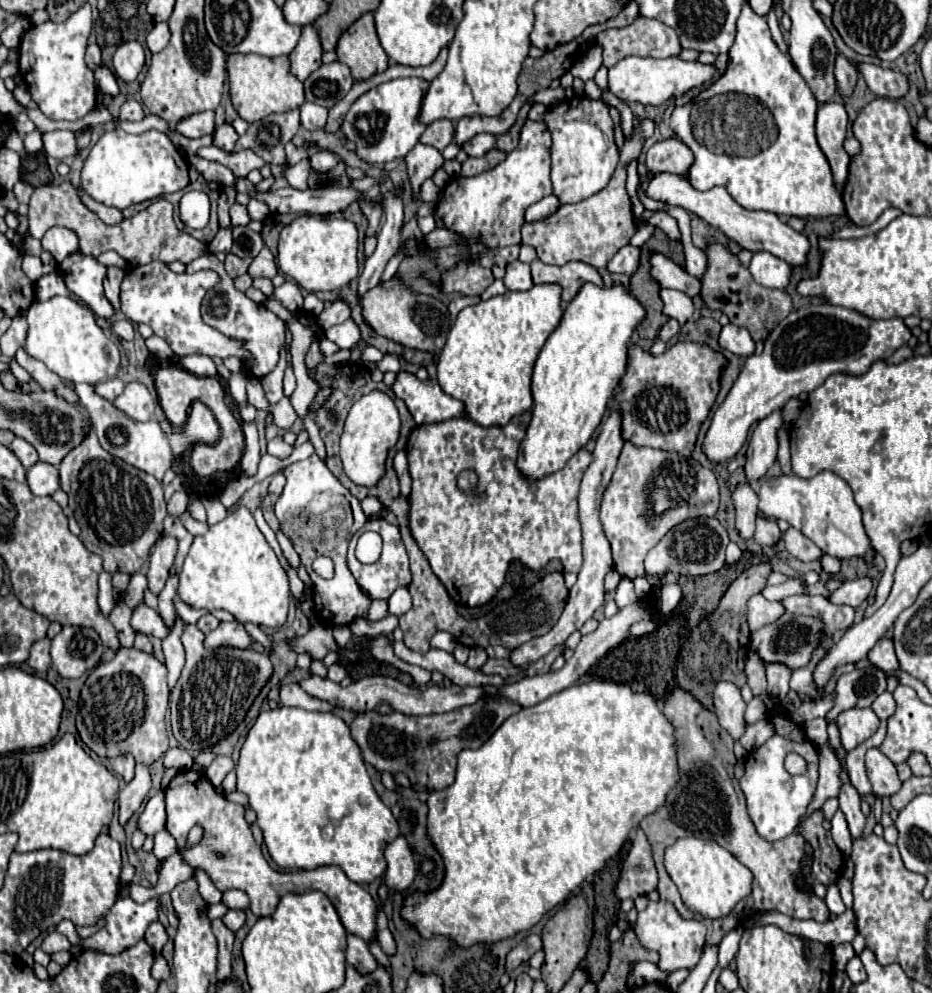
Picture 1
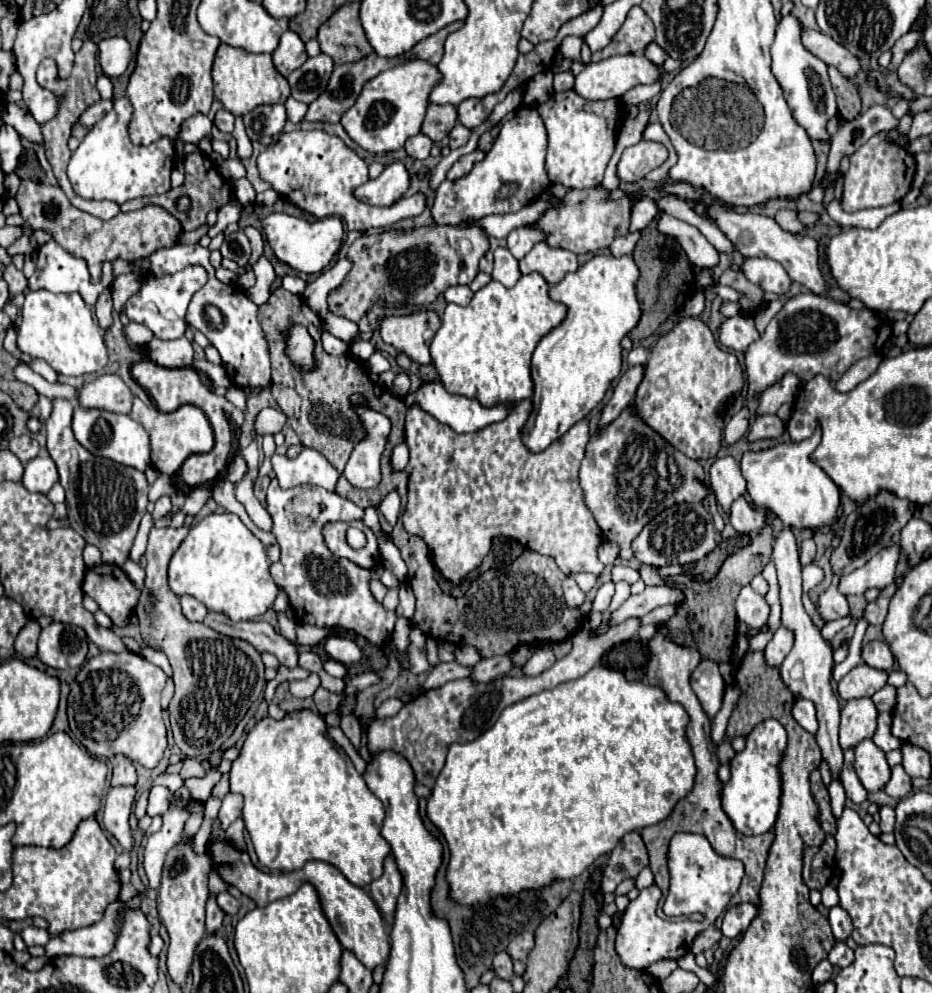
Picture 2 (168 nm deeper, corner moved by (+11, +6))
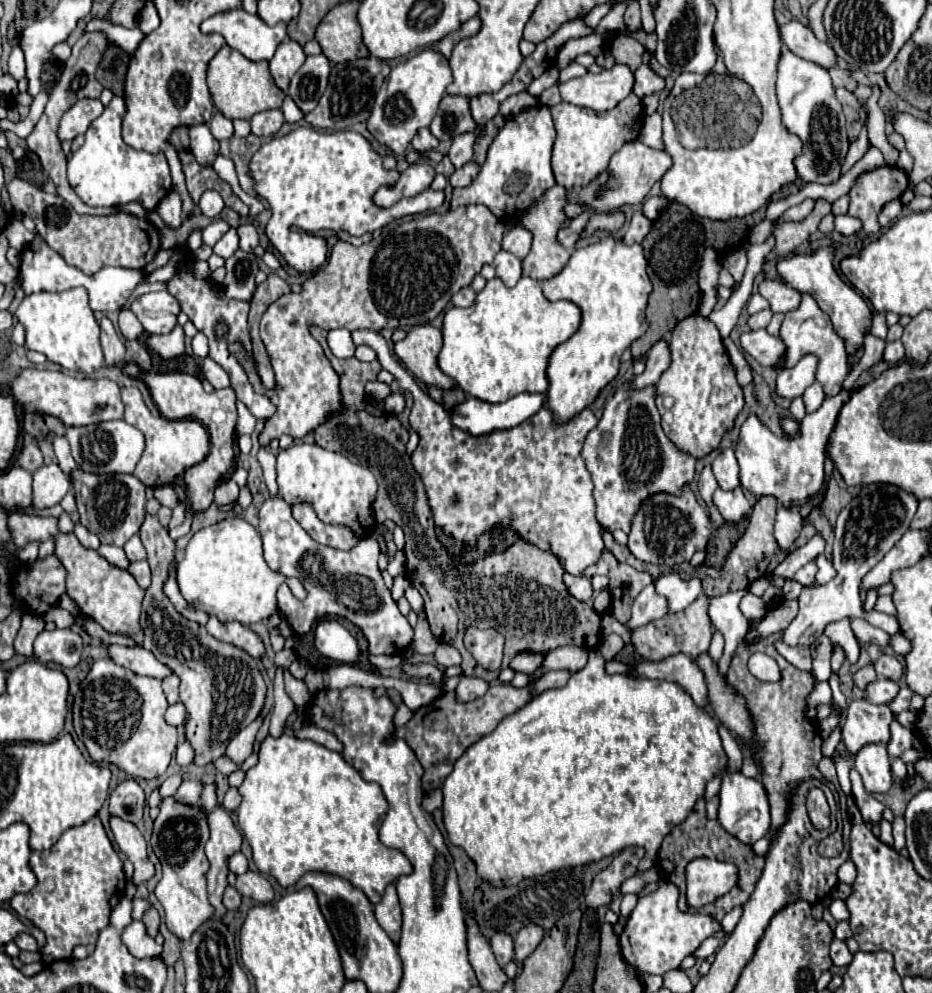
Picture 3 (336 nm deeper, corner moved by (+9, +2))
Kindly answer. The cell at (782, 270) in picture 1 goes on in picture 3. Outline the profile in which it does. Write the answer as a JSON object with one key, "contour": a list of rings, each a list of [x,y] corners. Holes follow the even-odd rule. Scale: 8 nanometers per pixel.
{"contour":[[[767,279],[759,285],[759,293],[771,303],[773,313],[795,311],[799,307],[799,301],[801,301],[801,293],[783,281]]]}

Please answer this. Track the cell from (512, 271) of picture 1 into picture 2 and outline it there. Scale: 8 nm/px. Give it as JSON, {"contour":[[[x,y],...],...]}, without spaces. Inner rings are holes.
{"contour":[[[497,247],[495,249],[495,267],[493,267],[493,279],[503,283],[505,287],[513,287],[521,277],[517,259],[509,253],[509,249]]]}

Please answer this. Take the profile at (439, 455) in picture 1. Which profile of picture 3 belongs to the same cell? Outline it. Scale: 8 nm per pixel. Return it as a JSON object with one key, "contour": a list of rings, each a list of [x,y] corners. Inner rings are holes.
{"contour":[[[353,331],[353,341],[355,345],[369,345],[377,353],[377,359],[381,361],[383,369],[387,369],[397,379],[401,389],[409,389],[413,393],[415,405],[411,409],[409,423],[411,429],[415,429],[421,435],[421,441],[419,447],[413,451],[411,461],[425,483],[429,505],[435,515],[435,525],[439,525],[445,535],[463,541],[465,551],[469,551],[481,533],[501,523],[505,527],[511,525],[511,529],[517,531],[525,541],[559,557],[559,561],[565,565],[565,571],[573,575],[581,575],[585,567],[597,563],[605,545],[601,539],[601,525],[595,519],[593,483],[581,459],[583,441],[587,433],[597,425],[597,417],[589,407],[565,423],[557,423],[551,409],[543,407],[537,415],[513,429],[473,437],[457,429],[451,423],[449,413],[445,413],[445,409],[439,403],[435,403],[427,393],[421,391],[415,379],[393,359],[383,335],[379,335],[377,331]]]}

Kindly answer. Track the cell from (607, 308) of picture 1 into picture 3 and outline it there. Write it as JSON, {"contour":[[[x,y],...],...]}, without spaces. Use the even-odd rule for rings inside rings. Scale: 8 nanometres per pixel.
{"contour":[[[607,235],[595,243],[575,249],[567,265],[555,277],[541,281],[541,289],[549,301],[567,299],[583,311],[579,331],[553,351],[547,367],[547,405],[557,421],[569,421],[589,407],[599,391],[617,377],[619,359],[625,347],[645,335],[645,309],[653,285],[647,275],[643,247],[625,245],[623,241]]]}

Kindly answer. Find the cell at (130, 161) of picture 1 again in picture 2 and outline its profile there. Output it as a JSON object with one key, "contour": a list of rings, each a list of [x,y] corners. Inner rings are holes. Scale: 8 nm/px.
{"contour":[[[127,97],[113,99],[113,109],[95,123],[77,151],[71,155],[67,175],[73,191],[83,199],[109,199],[113,203],[125,203],[135,197],[167,193],[171,189],[169,175],[175,161],[173,141],[161,137],[153,145],[133,145],[129,137],[129,121],[133,117],[133,105]]]}

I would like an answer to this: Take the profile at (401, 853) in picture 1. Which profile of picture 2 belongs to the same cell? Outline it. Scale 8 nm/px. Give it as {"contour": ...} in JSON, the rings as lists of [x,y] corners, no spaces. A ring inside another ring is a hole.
{"contour":[[[387,855],[383,861],[383,875],[379,879],[375,879],[369,885],[369,893],[373,897],[373,901],[377,903],[377,907],[381,909],[383,917],[387,923],[391,923],[393,913],[395,913],[395,901],[401,893],[401,873],[397,869],[395,857]]]}

